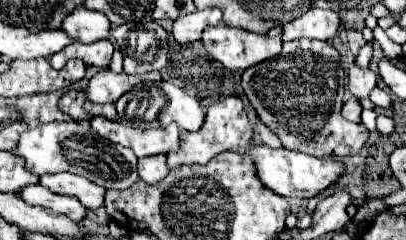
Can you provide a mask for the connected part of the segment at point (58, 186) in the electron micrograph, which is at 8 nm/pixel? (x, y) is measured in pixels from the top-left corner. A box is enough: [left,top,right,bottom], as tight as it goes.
[40,172,104,210]

